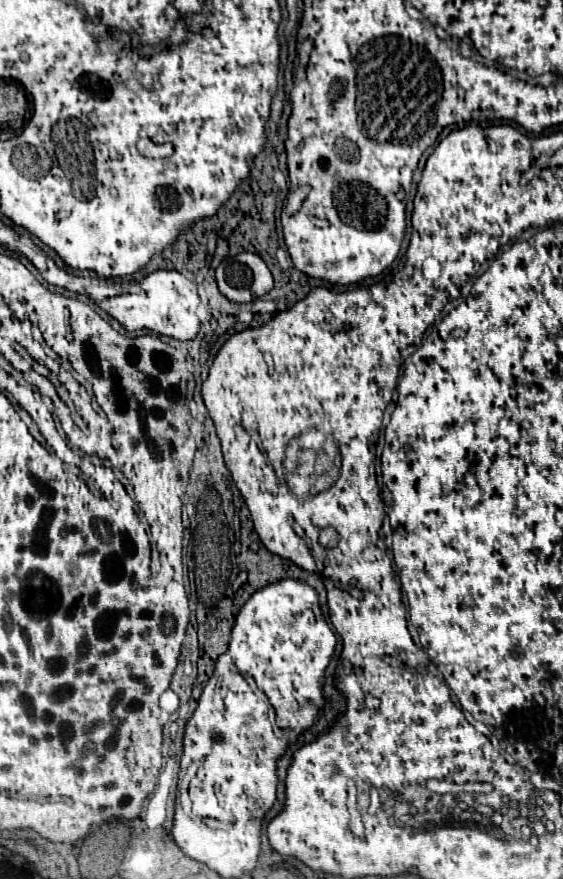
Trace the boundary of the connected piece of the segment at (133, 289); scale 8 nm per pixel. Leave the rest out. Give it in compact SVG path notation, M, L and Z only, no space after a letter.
M154 270L144 276L140 282L124 284L124 292L104 298L98 306L116 318L128 332L136 330L152 330L162 336L170 336L176 340L192 340L200 330L200 320L196 316L200 298L196 284L188 280L178 270Z

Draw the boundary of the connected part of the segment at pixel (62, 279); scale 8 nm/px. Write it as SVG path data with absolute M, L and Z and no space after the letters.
M50 260L48 268L44 272L40 272L40 274L52 286L62 286L66 290L74 290L74 276L68 274L64 268L60 268L54 260Z

